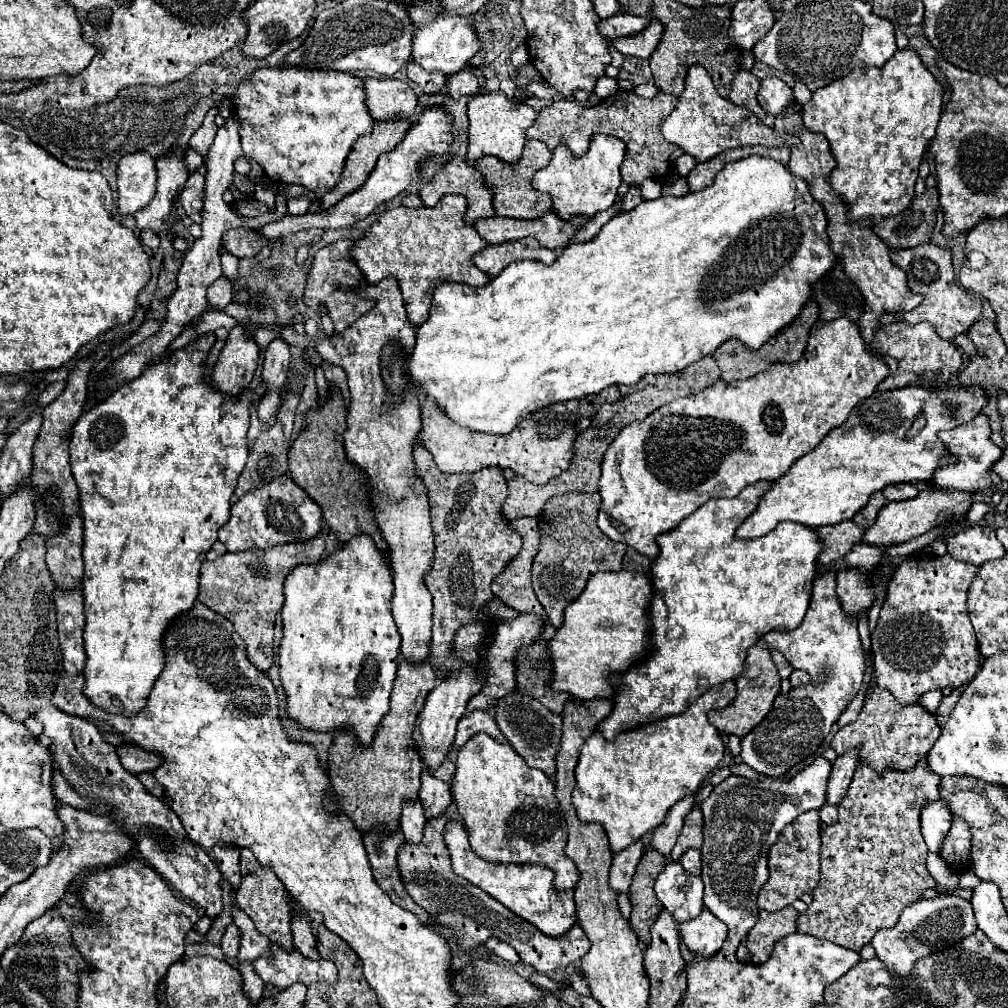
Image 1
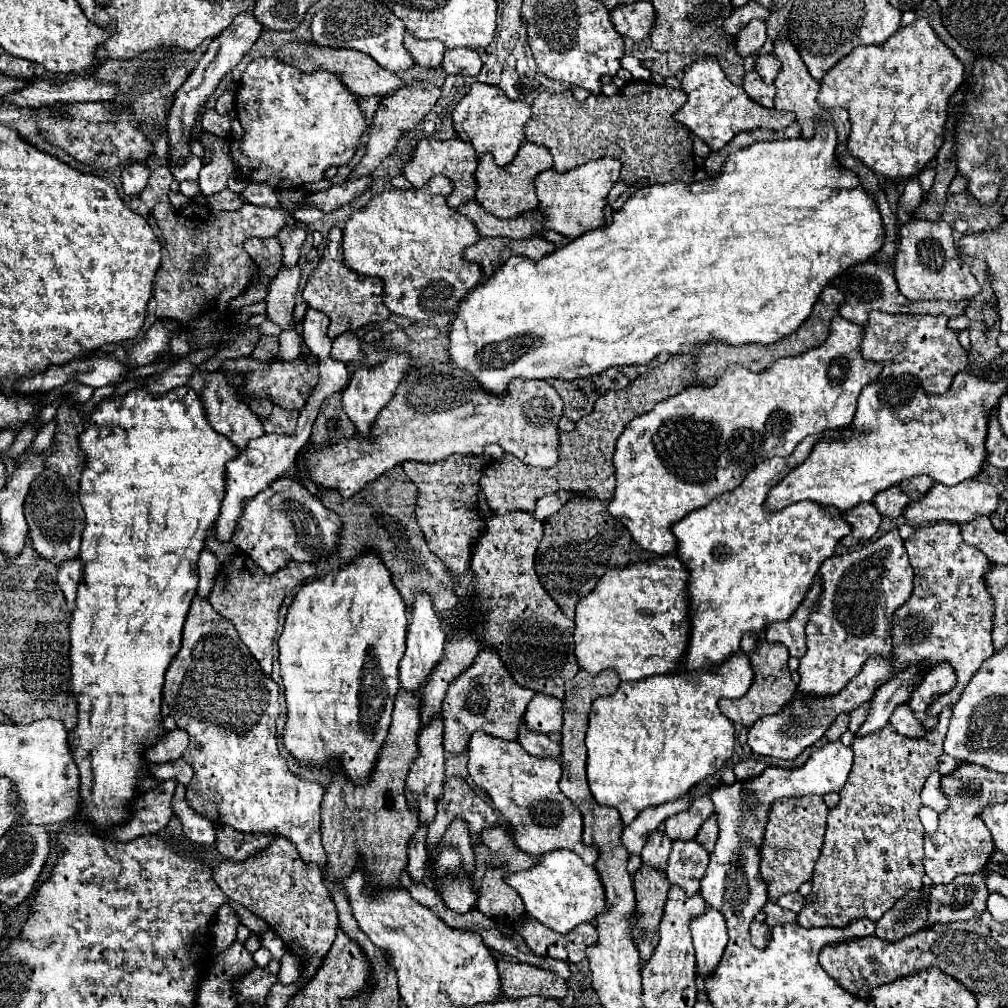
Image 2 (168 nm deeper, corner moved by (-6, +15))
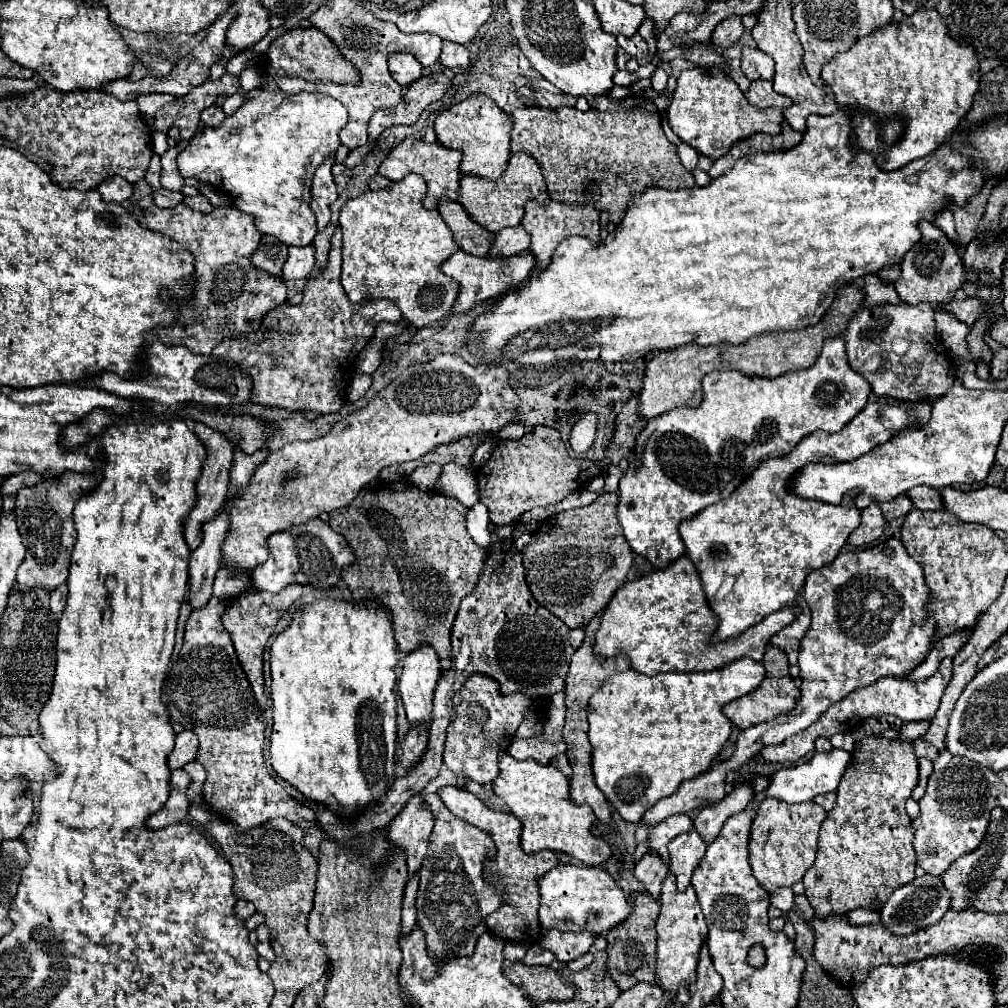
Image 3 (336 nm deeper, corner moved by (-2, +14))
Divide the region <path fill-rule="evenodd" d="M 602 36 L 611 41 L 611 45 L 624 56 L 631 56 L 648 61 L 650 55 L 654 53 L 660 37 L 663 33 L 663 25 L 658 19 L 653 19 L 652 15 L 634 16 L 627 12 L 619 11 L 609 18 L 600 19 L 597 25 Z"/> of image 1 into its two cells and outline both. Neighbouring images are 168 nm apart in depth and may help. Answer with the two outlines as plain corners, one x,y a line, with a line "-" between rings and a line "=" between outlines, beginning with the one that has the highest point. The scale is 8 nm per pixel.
619,11
617,14
609,16
609,18
600,19
597,28
602,36
611,41
616,37
633,36
633,34
642,32
652,20
652,15
634,16
=
653,19
642,32
633,36
616,37
611,40
611,45
624,56
635,56
642,61
648,61
656,50
662,33
663,25
658,19

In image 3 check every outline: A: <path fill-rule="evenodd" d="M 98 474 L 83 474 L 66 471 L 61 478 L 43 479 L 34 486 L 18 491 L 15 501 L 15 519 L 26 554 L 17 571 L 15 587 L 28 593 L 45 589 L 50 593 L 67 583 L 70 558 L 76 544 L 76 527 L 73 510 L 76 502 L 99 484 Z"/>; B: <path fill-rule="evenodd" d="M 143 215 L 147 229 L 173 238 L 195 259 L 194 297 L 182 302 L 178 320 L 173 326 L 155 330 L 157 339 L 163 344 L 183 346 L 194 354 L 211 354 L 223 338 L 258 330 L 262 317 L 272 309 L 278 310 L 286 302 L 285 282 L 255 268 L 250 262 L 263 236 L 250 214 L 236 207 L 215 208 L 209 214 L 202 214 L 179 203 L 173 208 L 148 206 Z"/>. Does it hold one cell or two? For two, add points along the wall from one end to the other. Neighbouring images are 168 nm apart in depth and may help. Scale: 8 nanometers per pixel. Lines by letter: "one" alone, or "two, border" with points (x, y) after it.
A: one
B: one

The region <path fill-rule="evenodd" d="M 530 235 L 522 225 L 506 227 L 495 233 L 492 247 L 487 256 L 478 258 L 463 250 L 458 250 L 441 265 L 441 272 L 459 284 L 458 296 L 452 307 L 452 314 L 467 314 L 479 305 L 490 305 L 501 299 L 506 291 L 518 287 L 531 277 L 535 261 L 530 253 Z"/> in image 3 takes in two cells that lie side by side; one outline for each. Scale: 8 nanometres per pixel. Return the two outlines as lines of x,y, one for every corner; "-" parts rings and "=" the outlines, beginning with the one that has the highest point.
522,225
506,227
495,233
492,247
487,257
512,257
527,252
530,247
530,235
522,229
=
458,250
441,265
441,272
459,284
458,296
452,307
452,314
467,314
479,305
490,305
495,300
501,299
506,291
515,289
528,277
531,277
534,265
533,256
527,252
507,258
490,258
487,256
478,258
463,250

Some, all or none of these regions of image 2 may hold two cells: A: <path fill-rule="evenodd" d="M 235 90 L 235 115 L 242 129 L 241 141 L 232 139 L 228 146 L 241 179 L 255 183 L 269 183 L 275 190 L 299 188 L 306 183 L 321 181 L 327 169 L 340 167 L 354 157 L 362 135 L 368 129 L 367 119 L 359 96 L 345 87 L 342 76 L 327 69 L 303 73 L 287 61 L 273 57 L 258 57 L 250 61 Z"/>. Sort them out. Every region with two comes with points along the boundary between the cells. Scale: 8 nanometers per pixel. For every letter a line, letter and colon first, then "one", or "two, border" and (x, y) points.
A: one

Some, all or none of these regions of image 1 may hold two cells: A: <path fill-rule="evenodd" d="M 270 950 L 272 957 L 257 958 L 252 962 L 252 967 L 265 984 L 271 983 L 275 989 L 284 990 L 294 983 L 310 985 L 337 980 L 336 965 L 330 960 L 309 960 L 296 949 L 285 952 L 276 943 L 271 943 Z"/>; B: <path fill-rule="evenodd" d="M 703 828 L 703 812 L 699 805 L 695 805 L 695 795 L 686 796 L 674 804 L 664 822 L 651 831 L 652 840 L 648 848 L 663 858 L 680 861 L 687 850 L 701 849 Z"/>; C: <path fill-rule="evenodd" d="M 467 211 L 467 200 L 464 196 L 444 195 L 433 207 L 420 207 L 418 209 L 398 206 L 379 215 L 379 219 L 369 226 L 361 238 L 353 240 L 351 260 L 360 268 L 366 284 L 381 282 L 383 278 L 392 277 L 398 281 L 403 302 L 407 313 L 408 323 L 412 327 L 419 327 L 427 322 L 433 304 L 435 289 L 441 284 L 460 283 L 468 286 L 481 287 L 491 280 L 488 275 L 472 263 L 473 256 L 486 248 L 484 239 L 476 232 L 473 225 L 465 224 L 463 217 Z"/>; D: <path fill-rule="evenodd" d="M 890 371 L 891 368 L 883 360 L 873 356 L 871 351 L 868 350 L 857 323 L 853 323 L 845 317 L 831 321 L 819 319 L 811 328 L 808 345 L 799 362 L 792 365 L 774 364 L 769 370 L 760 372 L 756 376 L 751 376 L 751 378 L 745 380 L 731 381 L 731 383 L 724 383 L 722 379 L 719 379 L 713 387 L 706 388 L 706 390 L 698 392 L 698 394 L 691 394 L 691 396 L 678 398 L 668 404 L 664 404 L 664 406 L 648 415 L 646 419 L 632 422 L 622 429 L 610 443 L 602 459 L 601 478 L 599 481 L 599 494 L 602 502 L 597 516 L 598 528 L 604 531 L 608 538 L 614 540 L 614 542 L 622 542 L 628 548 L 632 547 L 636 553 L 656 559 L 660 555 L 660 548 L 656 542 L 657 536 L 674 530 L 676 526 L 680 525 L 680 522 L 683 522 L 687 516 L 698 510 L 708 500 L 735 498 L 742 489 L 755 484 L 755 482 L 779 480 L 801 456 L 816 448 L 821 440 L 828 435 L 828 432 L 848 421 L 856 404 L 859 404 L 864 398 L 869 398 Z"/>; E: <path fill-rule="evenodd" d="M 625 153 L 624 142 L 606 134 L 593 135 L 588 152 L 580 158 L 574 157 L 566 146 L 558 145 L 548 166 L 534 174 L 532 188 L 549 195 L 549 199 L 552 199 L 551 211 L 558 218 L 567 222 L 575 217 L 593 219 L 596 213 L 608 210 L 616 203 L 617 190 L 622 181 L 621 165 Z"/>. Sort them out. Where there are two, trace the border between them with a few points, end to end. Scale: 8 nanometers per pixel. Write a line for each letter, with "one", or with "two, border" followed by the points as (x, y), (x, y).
A: one
B: two, border (695, 806), (683, 818), (675, 843), (670, 850), (670, 859)
C: one
D: one
E: one

